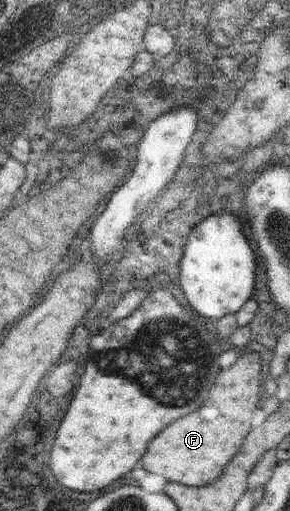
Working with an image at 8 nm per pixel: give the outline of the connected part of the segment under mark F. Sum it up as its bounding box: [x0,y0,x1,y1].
[143,351,261,487]

